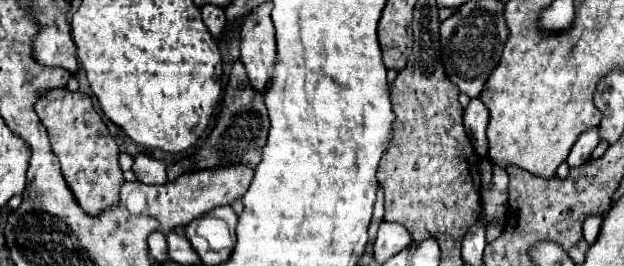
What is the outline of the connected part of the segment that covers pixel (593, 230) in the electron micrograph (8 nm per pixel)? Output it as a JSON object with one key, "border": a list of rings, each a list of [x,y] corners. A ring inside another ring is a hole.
{"border":[[[595,214],[595,216],[591,216],[589,220],[585,220],[583,238],[585,238],[589,244],[593,244],[593,242],[597,240],[599,230],[601,230],[601,224],[603,224],[603,218],[605,218],[605,214]]]}

